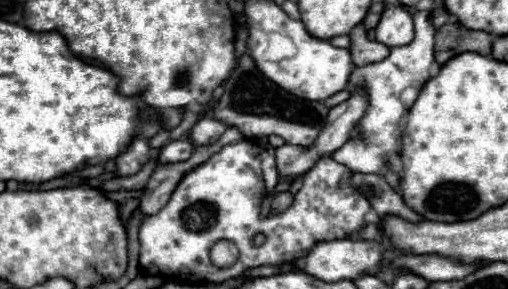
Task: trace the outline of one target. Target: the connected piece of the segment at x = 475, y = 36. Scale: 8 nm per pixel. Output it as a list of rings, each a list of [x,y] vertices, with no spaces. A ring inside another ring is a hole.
[[[444,24],[436,30],[436,62],[446,64],[454,54],[476,52],[482,56],[490,54],[492,34],[468,30],[462,24]]]

